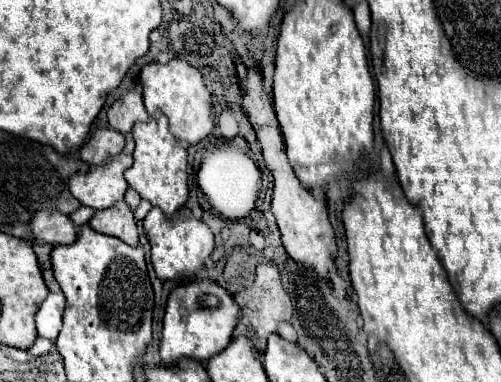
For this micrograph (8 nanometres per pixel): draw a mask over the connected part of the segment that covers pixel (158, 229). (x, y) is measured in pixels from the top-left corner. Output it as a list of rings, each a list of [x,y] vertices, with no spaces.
[[[151,208],[151,212],[143,220],[149,244],[151,244],[151,264],[159,280],[189,280],[195,278],[197,272],[203,270],[205,260],[213,252],[213,234],[205,222],[197,220],[191,210],[179,208],[173,218],[165,218],[159,208]]]

